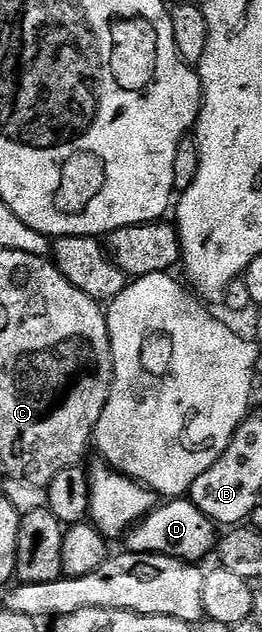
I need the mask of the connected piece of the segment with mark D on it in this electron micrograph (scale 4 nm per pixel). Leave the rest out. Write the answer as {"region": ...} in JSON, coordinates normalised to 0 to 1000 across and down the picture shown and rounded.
{"region":[[[714,788],[649,790],[595,799],[557,816],[542,818],[485,840],[469,861],[489,875],[607,877],[649,883],[691,884],[698,889],[752,892],[828,861],[824,831]]]}

